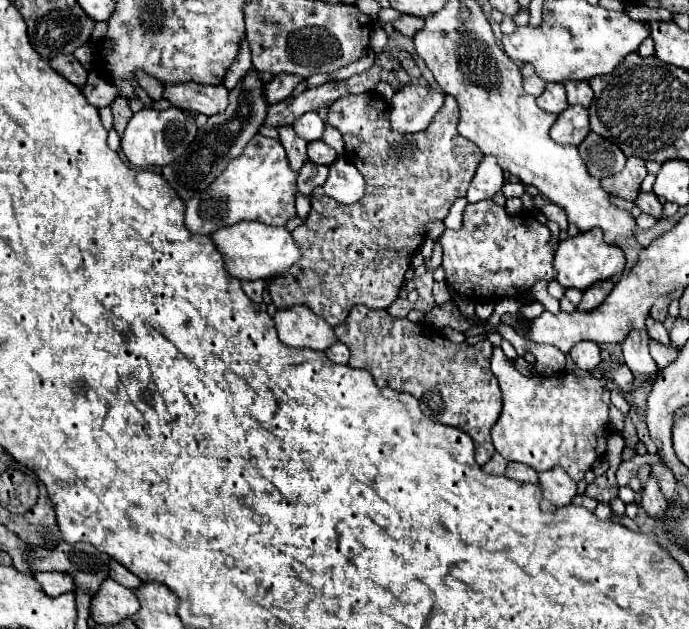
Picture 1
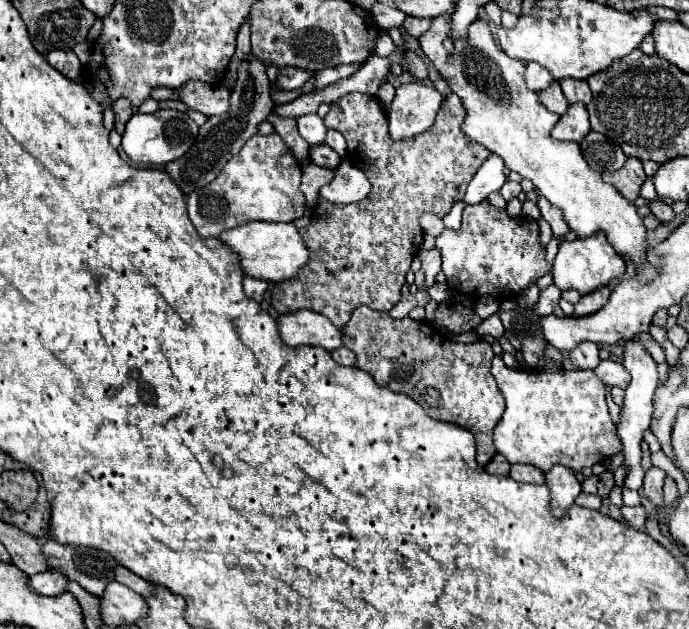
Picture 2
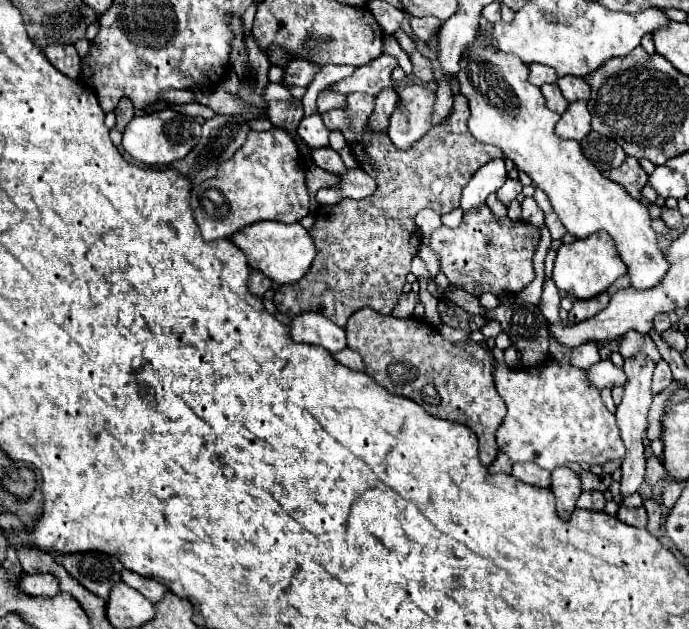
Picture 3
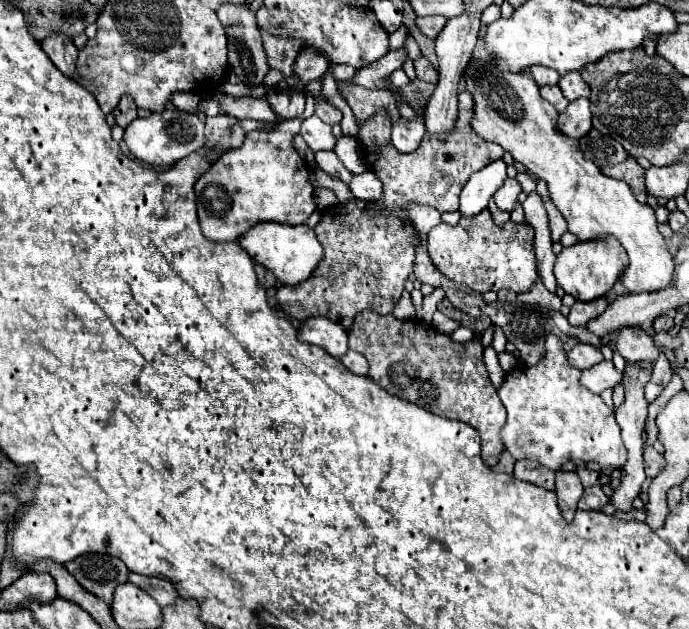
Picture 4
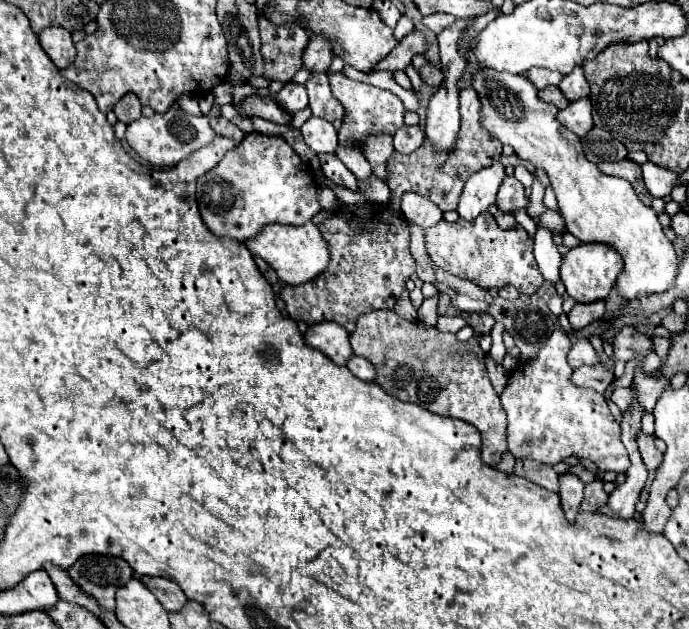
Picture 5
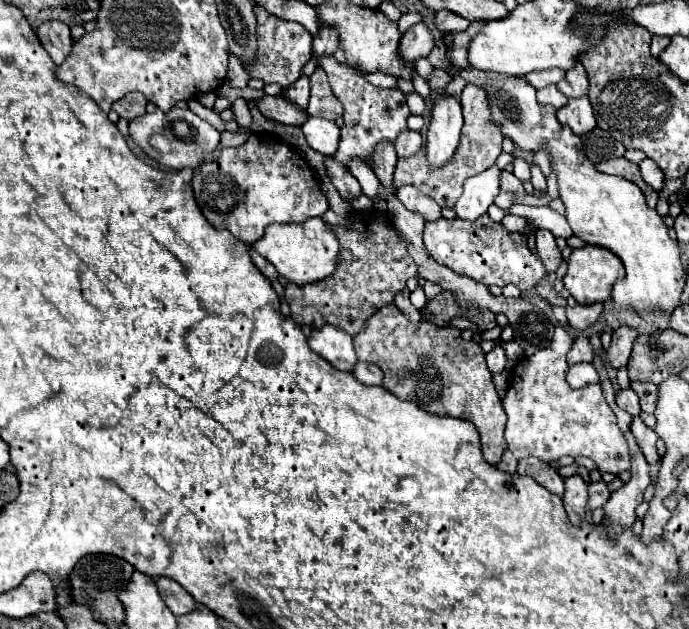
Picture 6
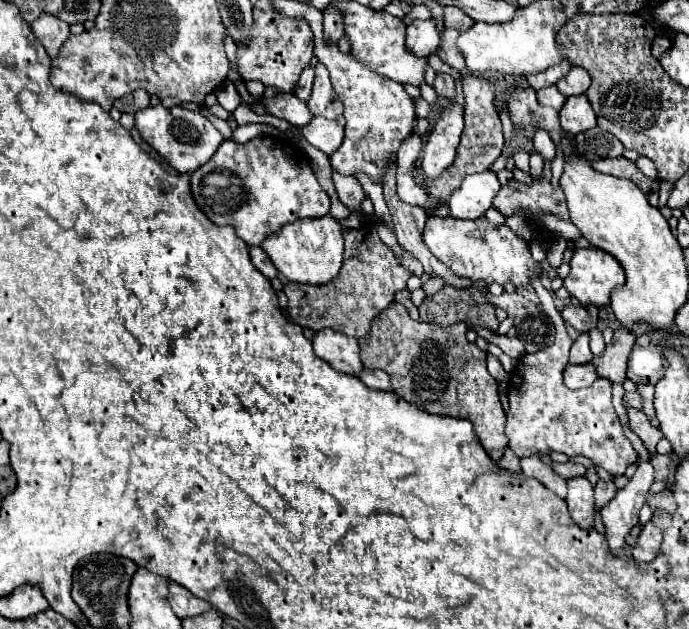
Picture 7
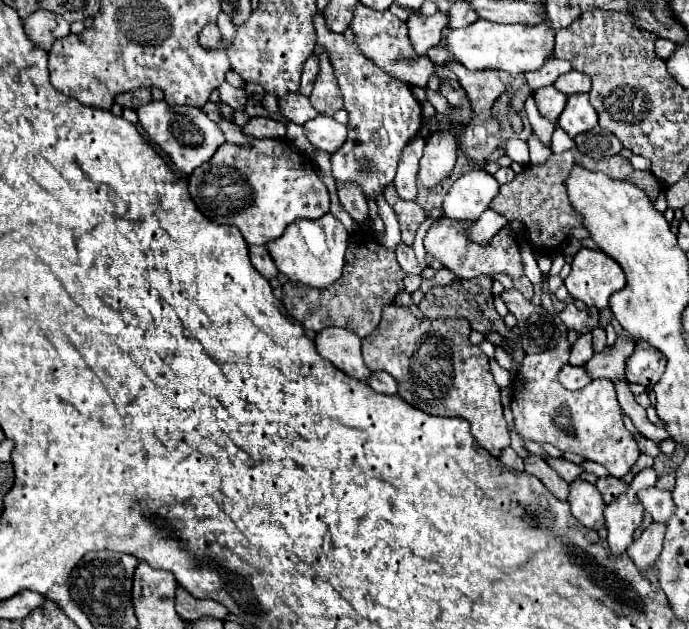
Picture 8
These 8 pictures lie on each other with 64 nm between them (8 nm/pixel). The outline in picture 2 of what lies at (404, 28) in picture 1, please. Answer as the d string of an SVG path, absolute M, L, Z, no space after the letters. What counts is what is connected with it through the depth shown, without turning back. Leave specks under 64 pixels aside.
M406 16L406 20L402 22L402 28L404 28L410 36L418 38L420 34L424 34L424 30L430 28L430 20L428 20L428 18L412 18L412 16Z

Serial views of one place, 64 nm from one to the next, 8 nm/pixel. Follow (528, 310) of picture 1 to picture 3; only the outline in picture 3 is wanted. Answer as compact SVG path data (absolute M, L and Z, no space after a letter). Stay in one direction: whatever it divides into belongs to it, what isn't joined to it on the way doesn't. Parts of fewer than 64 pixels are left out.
M552 280L544 282L544 290L542 290L542 300L540 300L540 312L548 318L548 322L558 322L558 310L560 310L560 296L558 296L558 288Z

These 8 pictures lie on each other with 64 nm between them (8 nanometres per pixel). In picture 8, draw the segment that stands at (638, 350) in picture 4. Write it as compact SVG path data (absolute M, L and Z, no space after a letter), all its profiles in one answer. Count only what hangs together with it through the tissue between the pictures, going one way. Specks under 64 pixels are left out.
M618 334L616 344L608 346L600 354L594 354L592 360L586 362L588 374L592 378L608 378L612 382L624 380L624 366L626 358L632 354L636 342L624 334Z

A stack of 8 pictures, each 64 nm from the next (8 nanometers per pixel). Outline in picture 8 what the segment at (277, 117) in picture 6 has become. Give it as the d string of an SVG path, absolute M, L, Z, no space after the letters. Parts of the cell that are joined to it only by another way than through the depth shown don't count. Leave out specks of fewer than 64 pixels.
M298 92L278 98L278 110L286 120L300 124L300 126L318 116L318 112L312 108L312 104L308 104L308 98Z

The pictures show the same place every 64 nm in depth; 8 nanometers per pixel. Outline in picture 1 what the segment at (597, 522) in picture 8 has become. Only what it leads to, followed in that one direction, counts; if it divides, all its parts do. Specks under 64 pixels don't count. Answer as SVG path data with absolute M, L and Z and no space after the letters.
M550 468L546 472L538 474L538 486L542 488L542 502L540 508L542 510L556 510L558 506L566 506L572 502L572 498L576 496L576 482L564 472L564 468Z

